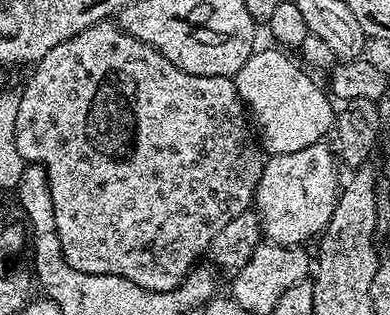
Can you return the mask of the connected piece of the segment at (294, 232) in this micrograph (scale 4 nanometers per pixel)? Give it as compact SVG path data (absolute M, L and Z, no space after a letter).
M325 142L308 145L308 149L299 149L296 153L280 153L271 155L262 164L260 181L254 194L253 210L258 213L258 220L262 222L262 234L267 240L279 243L285 247L296 247L309 244L315 237L321 235L323 229L334 212L340 190L338 179L339 160L335 152L326 148Z

